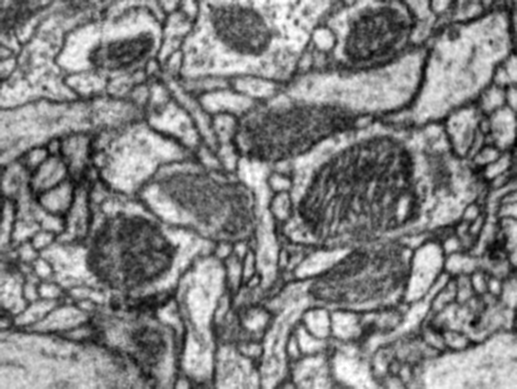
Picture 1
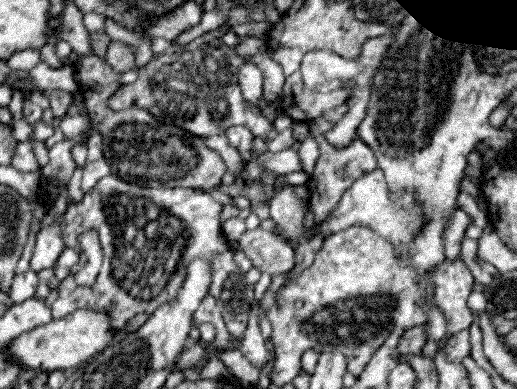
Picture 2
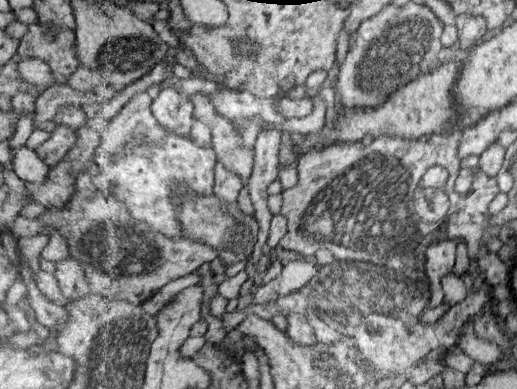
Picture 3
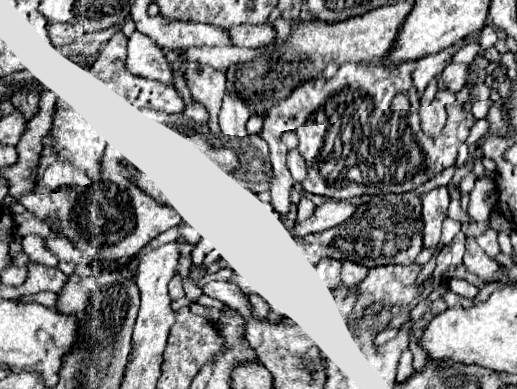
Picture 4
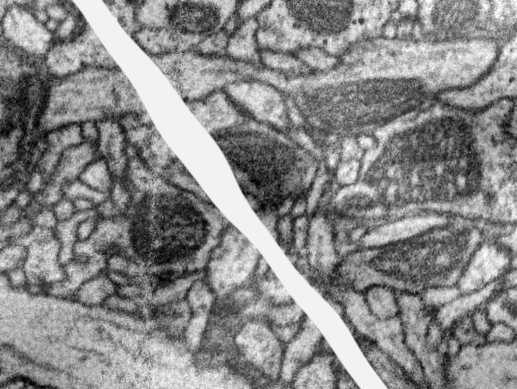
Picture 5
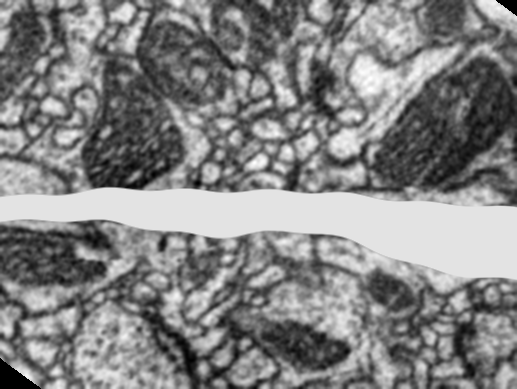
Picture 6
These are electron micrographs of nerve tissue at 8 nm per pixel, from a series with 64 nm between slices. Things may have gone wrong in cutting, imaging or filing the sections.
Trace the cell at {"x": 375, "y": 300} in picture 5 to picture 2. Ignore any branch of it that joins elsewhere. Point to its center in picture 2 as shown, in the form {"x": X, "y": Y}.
{"x": 238, "y": 137}

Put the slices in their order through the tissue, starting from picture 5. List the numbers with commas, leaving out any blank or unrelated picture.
5, 1, 4, 3, 6, 2

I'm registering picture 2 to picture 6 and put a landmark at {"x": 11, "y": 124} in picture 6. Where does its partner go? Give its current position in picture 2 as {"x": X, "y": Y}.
{"x": 30, "y": 294}

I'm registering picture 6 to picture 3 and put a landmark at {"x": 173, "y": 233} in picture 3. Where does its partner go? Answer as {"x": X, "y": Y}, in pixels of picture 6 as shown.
{"x": 342, "y": 281}

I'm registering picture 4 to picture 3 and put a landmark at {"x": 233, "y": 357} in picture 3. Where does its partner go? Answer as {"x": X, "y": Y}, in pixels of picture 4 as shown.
{"x": 210, "y": 316}

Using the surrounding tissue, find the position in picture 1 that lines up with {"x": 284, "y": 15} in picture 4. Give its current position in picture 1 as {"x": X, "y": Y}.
{"x": 307, "y": 71}

